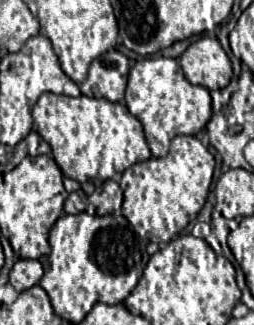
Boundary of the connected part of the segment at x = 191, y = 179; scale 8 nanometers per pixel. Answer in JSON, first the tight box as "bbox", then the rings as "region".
{"bbox":[119,136,215,242],"region":[[[175,136],[165,158],[149,160],[128,168],[119,185],[123,190],[122,214],[133,230],[149,242],[169,242],[203,208],[215,168],[213,154],[195,136]]]}

